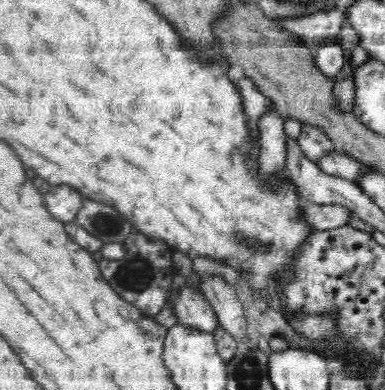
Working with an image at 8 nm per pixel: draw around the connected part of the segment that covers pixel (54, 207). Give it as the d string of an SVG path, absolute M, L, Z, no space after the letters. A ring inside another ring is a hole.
M54 186L48 194L44 194L44 204L56 220L73 222L78 210L82 208L82 196L72 188Z

